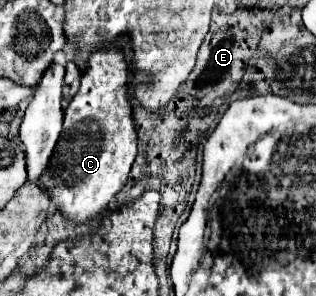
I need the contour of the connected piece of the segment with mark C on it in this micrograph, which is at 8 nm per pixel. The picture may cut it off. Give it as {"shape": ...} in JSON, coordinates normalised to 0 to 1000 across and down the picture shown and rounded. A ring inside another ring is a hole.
{"shape":[[[323,159],[278,199],[253,301],[203,382],[203,443],[158,578],[133,598],[133,632],[171,659],[171,693],[241,760],[278,753],[342,699],[354,666],[399,625],[430,530],[430,422],[405,314],[405,213],[386,166]]]}

